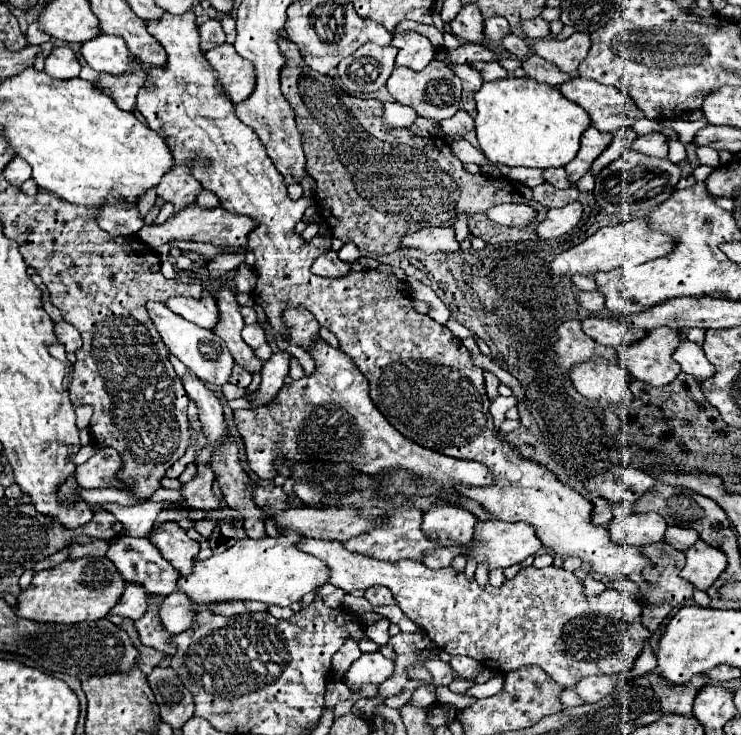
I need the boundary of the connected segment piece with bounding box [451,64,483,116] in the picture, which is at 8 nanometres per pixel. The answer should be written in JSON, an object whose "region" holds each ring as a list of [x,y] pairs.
{"region":[[[457,64],[457,66],[451,66],[455,70],[455,74],[463,80],[463,110],[469,112],[471,116],[475,116],[475,100],[473,100],[473,94],[481,88],[483,84],[483,78],[477,70],[473,70],[469,64]]]}

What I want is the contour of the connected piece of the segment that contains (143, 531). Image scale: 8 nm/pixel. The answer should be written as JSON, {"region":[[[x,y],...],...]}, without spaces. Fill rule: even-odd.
{"region":[[[143,502],[135,506],[121,506],[121,504],[95,504],[89,506],[95,510],[107,510],[115,514],[115,518],[125,526],[125,532],[133,538],[143,538],[155,526],[157,514],[163,510],[163,502]]]}

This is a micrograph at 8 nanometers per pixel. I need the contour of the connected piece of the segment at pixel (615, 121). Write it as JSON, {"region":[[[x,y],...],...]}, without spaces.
{"region":[[[575,76],[573,80],[557,86],[561,90],[561,94],[567,100],[573,100],[575,104],[579,104],[581,108],[585,108],[591,116],[591,124],[599,130],[599,132],[609,132],[609,134],[617,134],[623,128],[633,128],[633,124],[643,116],[643,112],[637,108],[637,104],[633,102],[633,98],[629,98],[629,94],[625,94],[623,90],[617,90],[615,86],[603,86],[599,82],[593,82],[589,78],[581,78]]]}

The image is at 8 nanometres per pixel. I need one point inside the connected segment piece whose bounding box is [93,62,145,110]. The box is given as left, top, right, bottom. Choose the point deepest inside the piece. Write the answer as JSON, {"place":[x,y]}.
{"place":[122,89]}

